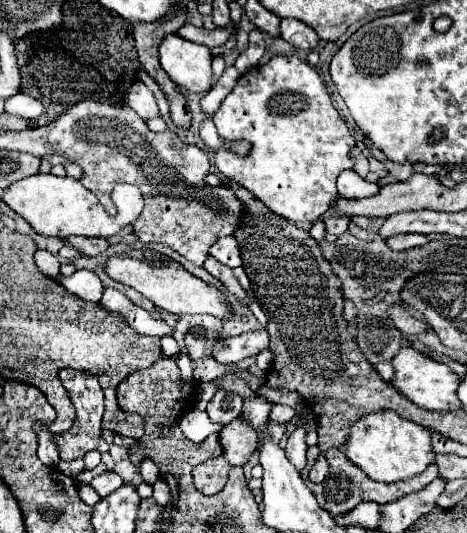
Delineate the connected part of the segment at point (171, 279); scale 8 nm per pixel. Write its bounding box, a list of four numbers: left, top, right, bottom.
[106,248,234,320]

